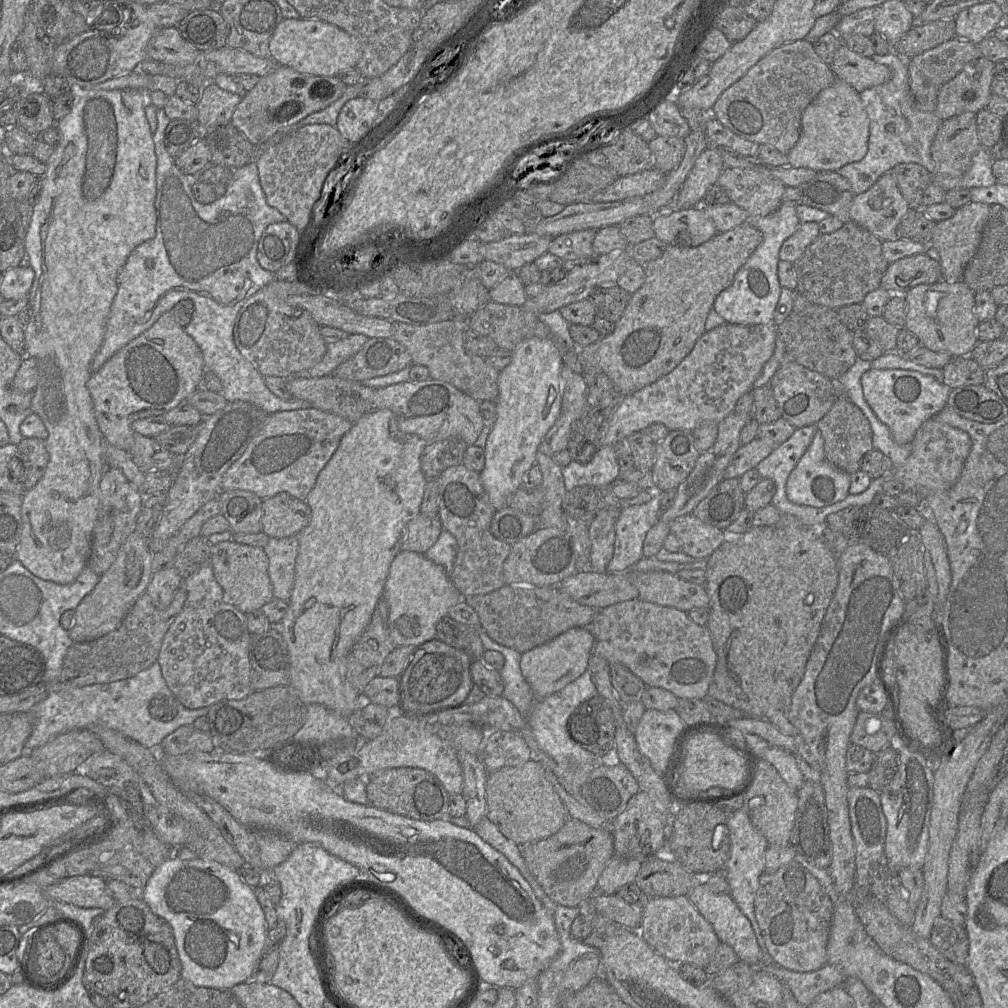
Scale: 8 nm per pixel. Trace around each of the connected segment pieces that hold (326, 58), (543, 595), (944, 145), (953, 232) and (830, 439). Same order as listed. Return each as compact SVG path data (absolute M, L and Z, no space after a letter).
M283 18L269 42L272 59L280 66L317 76L337 76L356 67L361 58L361 47L355 37L337 26L313 18Z
M504 584L487 594L465 596L463 600L474 609L487 635L496 643L522 654L574 627L589 630L595 609L579 604L556 586Z
M965 112L958 116L942 120L931 145L931 157L934 170L931 173L932 184L937 184L946 191L963 188L962 179L969 169L973 156L983 148L974 112Z
M971 201L957 209L951 218L936 222L930 242L931 247L939 256L943 280L949 280L949 282L962 280L965 267L975 256L981 243L982 233L989 218L990 207L985 203Z
M838 396L829 412L816 423L824 440L826 459L848 474L860 470L863 456L873 449L870 424L860 409L846 396Z

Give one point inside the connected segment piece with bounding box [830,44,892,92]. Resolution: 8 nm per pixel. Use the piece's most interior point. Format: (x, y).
(860, 72)

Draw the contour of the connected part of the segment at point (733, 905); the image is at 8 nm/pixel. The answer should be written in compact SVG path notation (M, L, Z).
M701 882L691 890L688 898L711 924L720 941L731 946L741 961L751 966L762 963L761 948L752 925L730 894L715 893L705 882Z

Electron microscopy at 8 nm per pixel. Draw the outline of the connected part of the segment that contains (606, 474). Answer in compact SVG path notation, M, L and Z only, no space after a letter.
M613 445L601 447L591 461L580 463L572 460L567 466L561 469L564 478L564 485L567 491L576 486L594 486L596 488L607 487L619 477L619 465Z

